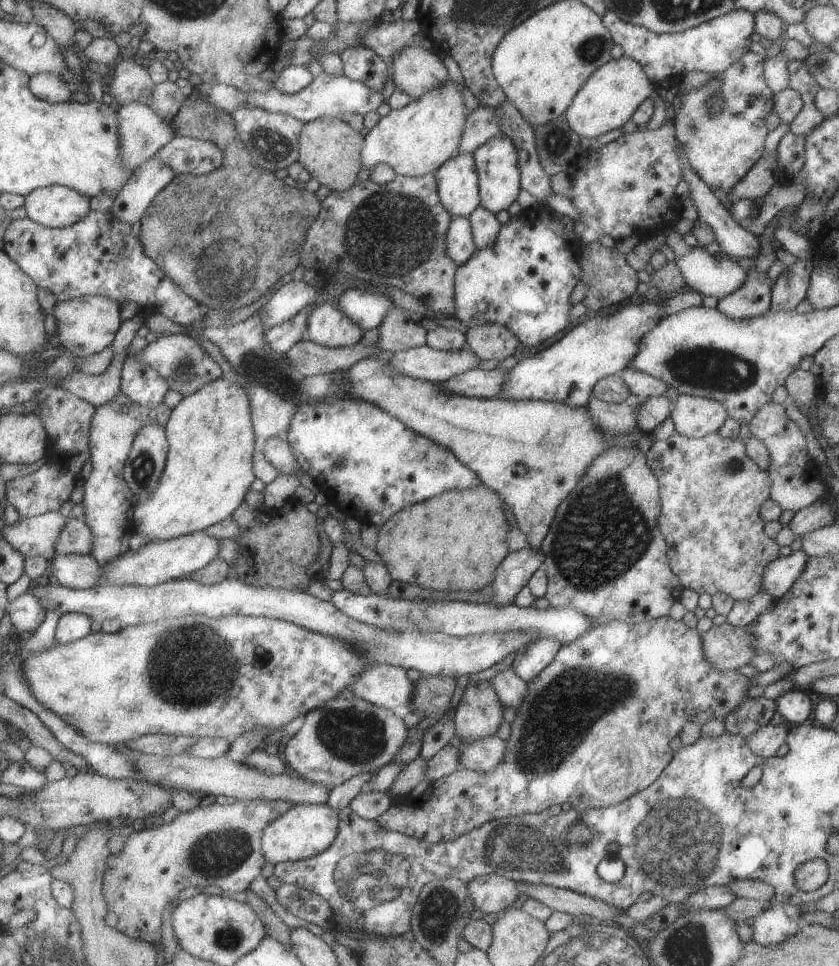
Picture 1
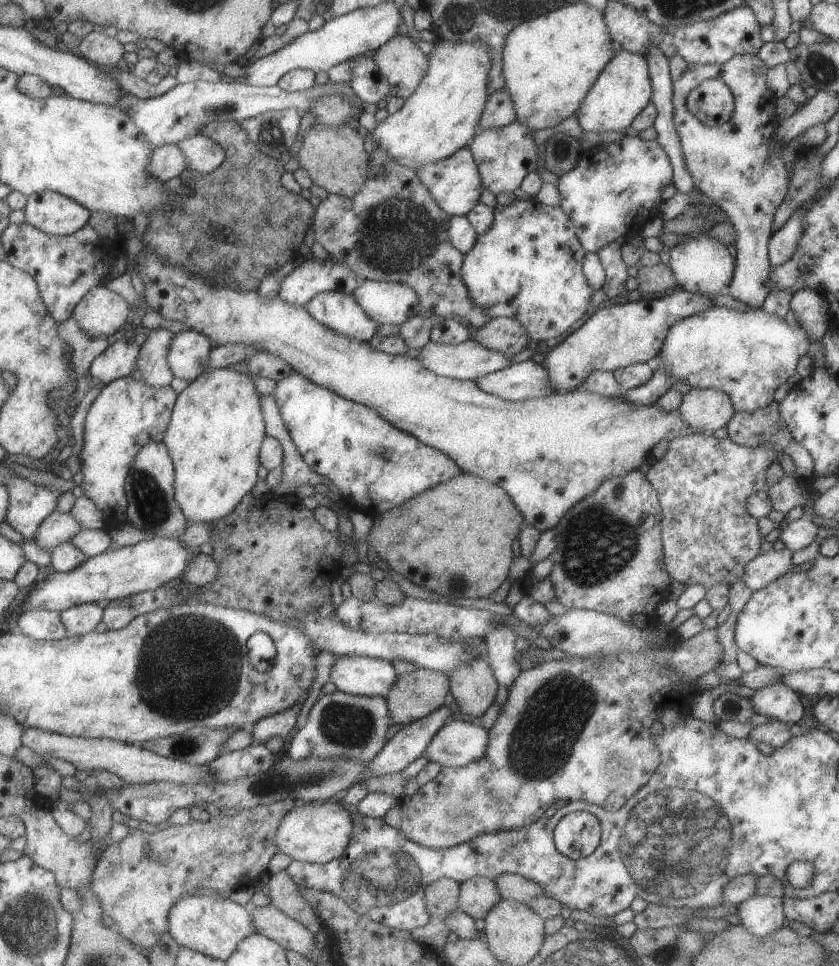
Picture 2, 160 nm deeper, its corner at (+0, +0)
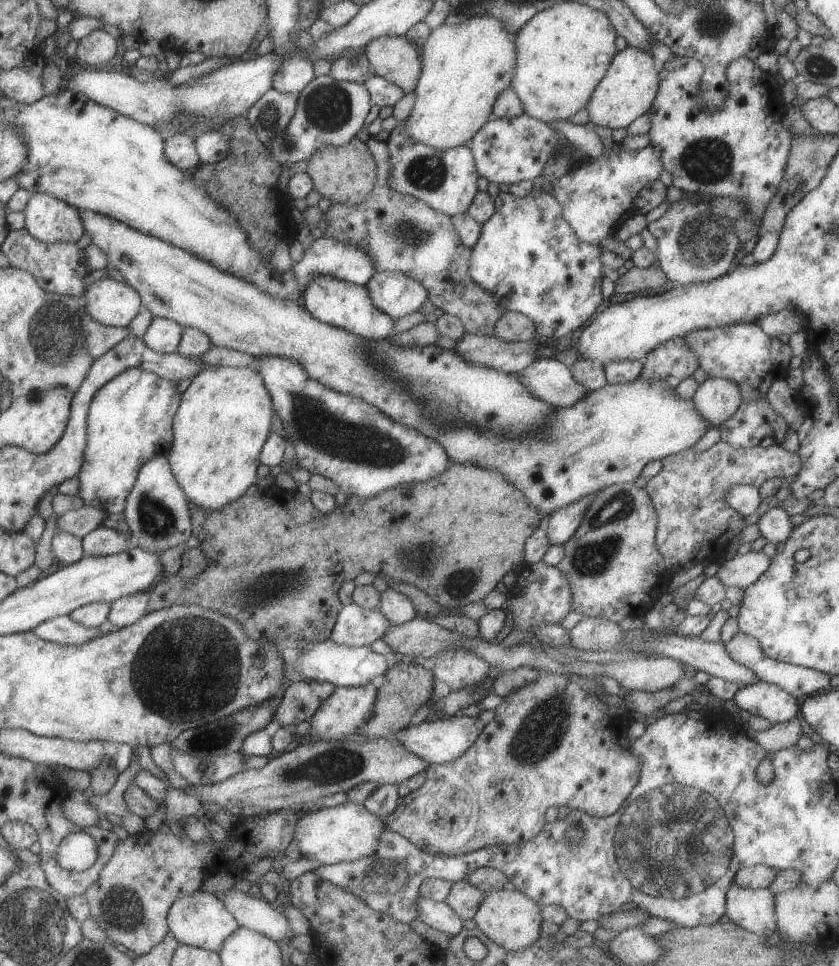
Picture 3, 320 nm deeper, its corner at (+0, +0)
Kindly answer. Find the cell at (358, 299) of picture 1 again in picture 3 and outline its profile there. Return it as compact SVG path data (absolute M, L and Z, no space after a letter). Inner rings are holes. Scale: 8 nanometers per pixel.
M375 271L365 284L374 305L393 320L415 312L425 300L425 287L409 275Z

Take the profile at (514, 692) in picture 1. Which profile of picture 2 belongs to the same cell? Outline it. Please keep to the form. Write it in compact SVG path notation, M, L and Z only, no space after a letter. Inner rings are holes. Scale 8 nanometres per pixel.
M497 625L488 630L483 639L486 642L486 661L491 667L498 686L509 688L521 671L514 663L514 656L517 653L513 641L516 639L516 634L506 625Z

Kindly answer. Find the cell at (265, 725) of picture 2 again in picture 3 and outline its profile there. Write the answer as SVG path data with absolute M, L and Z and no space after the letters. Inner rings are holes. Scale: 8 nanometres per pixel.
M294 679L278 702L274 728L292 728L303 720L312 720L337 687L329 681Z

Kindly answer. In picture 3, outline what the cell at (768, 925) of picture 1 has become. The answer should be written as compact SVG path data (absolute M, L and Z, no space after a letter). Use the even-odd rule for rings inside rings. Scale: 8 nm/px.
M731 882L725 893L725 912L737 926L768 937L776 930L774 894L767 889L748 889Z

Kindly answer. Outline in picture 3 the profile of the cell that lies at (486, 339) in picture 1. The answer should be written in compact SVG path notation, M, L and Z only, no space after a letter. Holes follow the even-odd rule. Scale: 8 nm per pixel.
M505 311L494 324L493 335L504 341L531 340L536 334L534 322L524 314Z

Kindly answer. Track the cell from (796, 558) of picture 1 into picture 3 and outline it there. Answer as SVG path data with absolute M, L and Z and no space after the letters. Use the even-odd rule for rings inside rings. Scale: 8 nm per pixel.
M761 550L735 555L731 559L725 559L717 564L717 571L714 576L727 588L746 589L763 571L769 566L770 558L764 555Z

